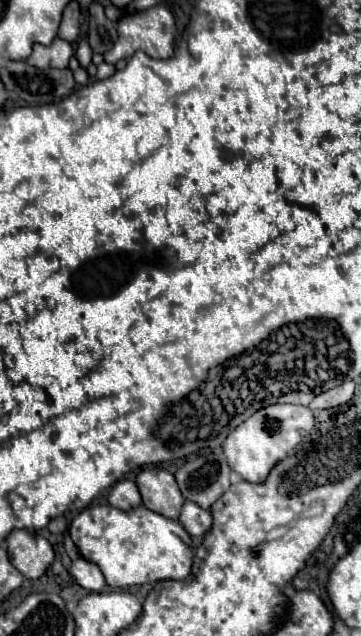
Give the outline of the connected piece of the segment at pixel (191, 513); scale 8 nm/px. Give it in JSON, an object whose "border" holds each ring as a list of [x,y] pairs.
{"border":[[[185,502],[179,522],[191,536],[205,536],[213,524],[213,516],[209,510],[203,510],[195,502]]]}

